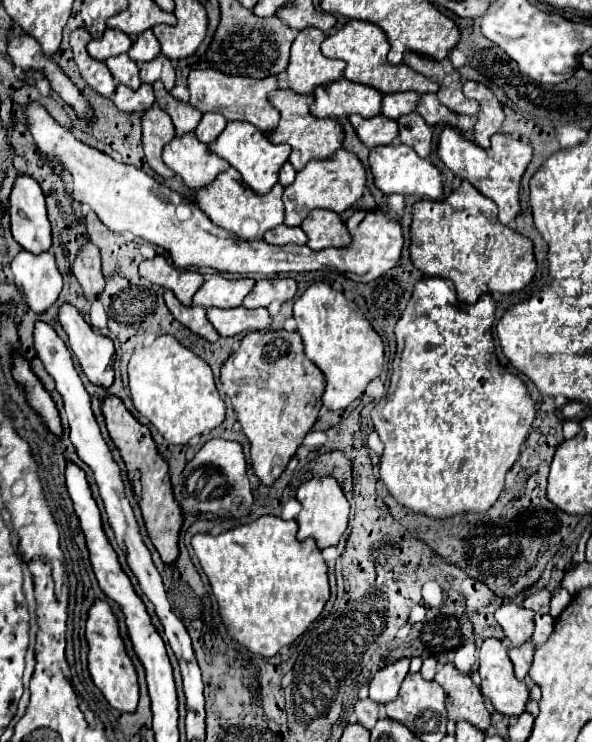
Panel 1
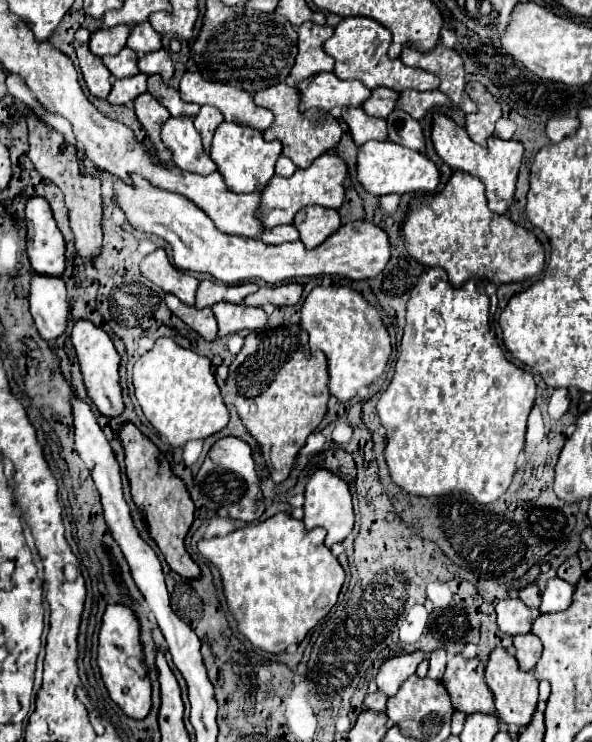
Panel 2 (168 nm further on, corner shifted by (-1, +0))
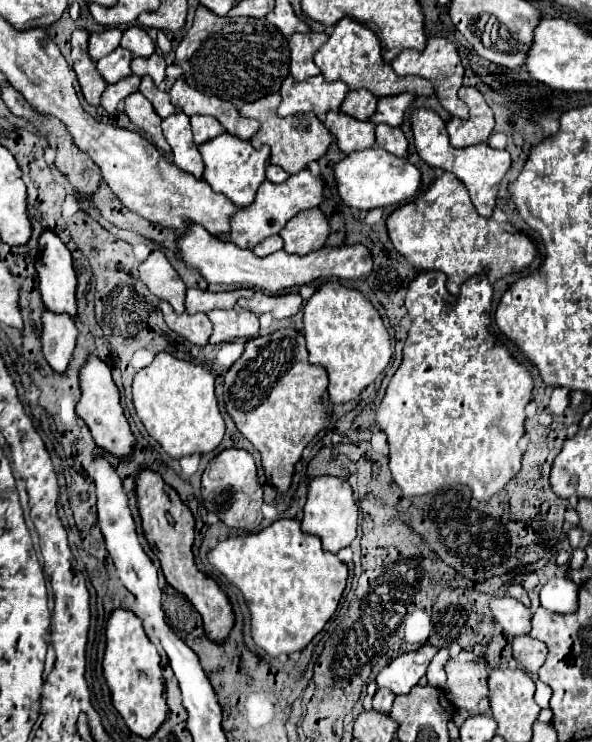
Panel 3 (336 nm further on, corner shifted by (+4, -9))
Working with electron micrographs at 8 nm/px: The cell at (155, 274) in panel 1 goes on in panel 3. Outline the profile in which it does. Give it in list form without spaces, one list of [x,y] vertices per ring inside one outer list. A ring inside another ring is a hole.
[[[153,250],[139,266],[139,278],[151,294],[169,302],[177,314],[185,312],[185,284],[161,250]]]

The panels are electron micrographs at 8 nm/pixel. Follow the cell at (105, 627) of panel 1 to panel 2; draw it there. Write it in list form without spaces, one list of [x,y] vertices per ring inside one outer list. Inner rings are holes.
[[[108,605],[102,617],[102,627],[98,635],[98,667],[102,681],[108,689],[110,699],[132,719],[144,719],[150,711],[150,681],[142,665],[142,645],[140,645],[140,625],[132,609],[124,605]]]

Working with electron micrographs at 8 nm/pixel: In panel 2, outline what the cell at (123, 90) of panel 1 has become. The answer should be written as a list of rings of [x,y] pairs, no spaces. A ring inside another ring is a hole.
[[[138,73],[136,77],[114,81],[112,91],[108,95],[108,101],[112,105],[128,105],[128,103],[132,103],[138,95],[146,93],[146,79],[148,79],[148,75]]]

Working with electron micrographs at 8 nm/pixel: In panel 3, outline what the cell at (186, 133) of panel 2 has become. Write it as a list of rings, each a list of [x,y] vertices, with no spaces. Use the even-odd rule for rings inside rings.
[[[183,112],[171,114],[169,118],[165,118],[161,122],[161,128],[163,128],[163,136],[167,138],[167,142],[173,150],[173,162],[179,168],[191,172],[195,178],[201,178],[203,160],[197,150],[197,144],[193,142],[193,136],[191,136],[189,116]]]

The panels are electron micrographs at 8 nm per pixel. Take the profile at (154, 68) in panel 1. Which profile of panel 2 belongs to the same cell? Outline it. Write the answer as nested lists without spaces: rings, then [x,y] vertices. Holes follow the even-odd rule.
[[[160,49],[160,51],[154,51],[154,53],[146,53],[144,57],[140,57],[138,61],[138,67],[142,73],[146,75],[162,75],[162,79],[168,83],[174,75],[174,65],[172,65],[172,59],[168,55],[168,51]]]

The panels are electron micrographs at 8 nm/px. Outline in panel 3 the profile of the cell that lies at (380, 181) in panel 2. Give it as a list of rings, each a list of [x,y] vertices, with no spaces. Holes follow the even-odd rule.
[[[367,148],[351,152],[341,162],[333,166],[339,198],[345,206],[357,210],[373,210],[381,206],[399,206],[411,200],[421,184],[421,172],[405,158],[391,156],[391,152],[381,148]]]

